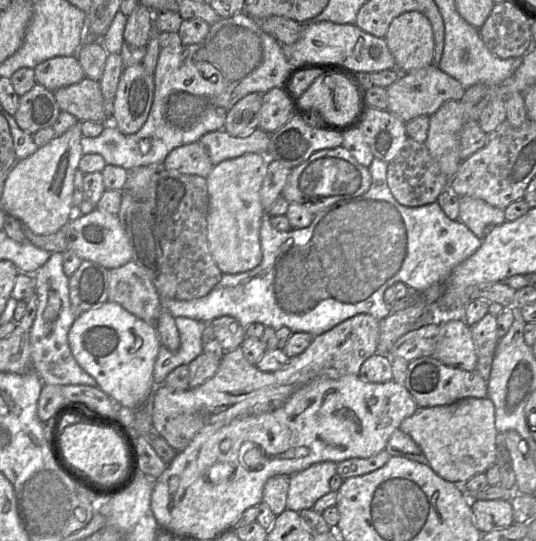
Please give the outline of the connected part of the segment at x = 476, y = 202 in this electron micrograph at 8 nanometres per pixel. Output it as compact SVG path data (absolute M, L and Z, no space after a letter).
M464 196L459 198L459 221L483 240L490 229L506 220L503 209L491 206L480 199Z

